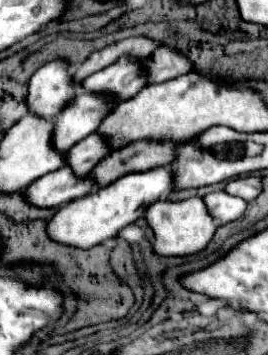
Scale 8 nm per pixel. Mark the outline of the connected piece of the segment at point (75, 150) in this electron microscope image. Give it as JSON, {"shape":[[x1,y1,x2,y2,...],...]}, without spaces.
{"shape":[[91,134,67,150,67,164,71,164,79,176,87,176,107,154,111,154,109,142,101,134]]}

